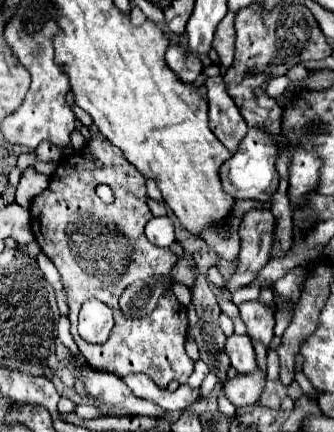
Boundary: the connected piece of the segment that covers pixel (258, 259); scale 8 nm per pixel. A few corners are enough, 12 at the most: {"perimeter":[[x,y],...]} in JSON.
{"perimeter":[[247,212],[239,226],[239,266],[229,292],[251,284],[269,262],[275,216]]}

